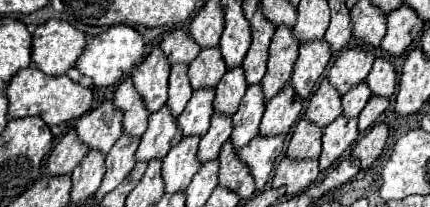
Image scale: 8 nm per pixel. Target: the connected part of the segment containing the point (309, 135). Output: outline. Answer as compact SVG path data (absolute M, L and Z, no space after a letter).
M300 116L292 140L286 148L286 158L290 160L308 160L308 158L318 158L320 156L320 140L322 140L322 130L314 126L308 118Z

